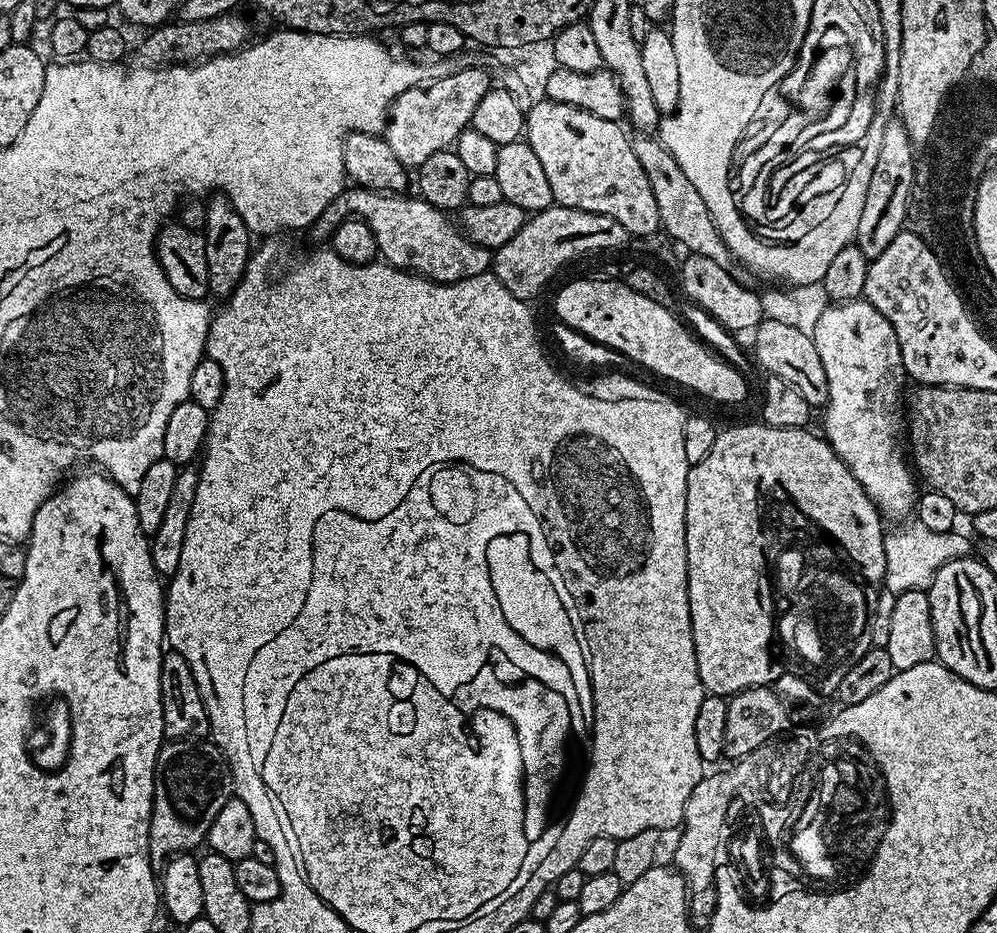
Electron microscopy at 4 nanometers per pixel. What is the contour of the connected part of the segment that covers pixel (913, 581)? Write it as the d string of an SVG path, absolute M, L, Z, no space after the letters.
M918 522L908 523L900 526L905 528L900 528L897 532L889 531L884 538L886 570L883 587L897 594L915 588L927 590L932 585L932 579L938 569L946 566L946 562L951 560L965 559L972 548L971 542L960 533L960 530L935 532L926 530L926 526Z

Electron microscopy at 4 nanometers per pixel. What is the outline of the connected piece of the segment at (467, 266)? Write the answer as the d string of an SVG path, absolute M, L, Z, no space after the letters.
M359 186L345 187L343 199L360 200L359 215L370 226L376 239L376 247L387 263L402 268L405 272L414 272L439 284L453 284L466 278L474 278L478 274L489 271L492 266L493 253L487 248L470 242L468 237L455 223L450 221L449 213L441 208L430 206L430 202L420 199L416 194L381 194L372 192L369 188Z

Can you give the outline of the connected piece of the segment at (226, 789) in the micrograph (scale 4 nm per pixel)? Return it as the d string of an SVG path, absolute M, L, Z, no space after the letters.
M211 739L168 740L161 744L156 759L148 835L148 853L153 869L163 869L173 856L191 853L196 850L192 848L203 845L208 839L210 826L214 826L214 818L218 818L218 810L222 810L233 796L228 759Z

